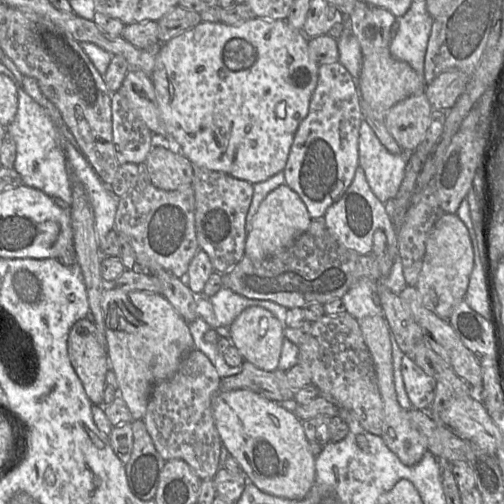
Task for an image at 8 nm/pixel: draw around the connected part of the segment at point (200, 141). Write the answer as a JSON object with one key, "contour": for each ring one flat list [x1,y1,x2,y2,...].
{"contour":[[253,17,245,22,232,25,221,22,200,22,195,27,160,45,150,77,160,116,168,136,171,136,180,145,181,153,196,168,222,172,251,184,266,181,275,174,284,171,294,136,300,123,308,114,310,100,318,82,319,65,310,54,309,39,302,30,293,28,286,20,266,20]]}

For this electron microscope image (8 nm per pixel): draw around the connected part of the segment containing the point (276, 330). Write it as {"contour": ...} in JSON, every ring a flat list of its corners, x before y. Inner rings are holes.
{"contour":[[250,306,229,326,231,344,245,361,265,371,278,369,285,326,268,310]]}

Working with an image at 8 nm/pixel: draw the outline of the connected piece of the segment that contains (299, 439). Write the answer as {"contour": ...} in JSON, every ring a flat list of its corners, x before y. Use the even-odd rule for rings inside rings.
{"contour":[[248,389,218,391,212,412,222,444,239,462,248,481,277,497,301,500,315,482,315,456,309,449,303,421,279,402]]}

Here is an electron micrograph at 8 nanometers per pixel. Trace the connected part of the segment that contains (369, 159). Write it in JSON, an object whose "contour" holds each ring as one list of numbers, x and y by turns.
{"contour":[[365,119,360,124,358,152,359,166,363,169,369,187,375,196,382,203,395,198,404,178,407,165,407,153,411,152,393,154,388,151]]}

